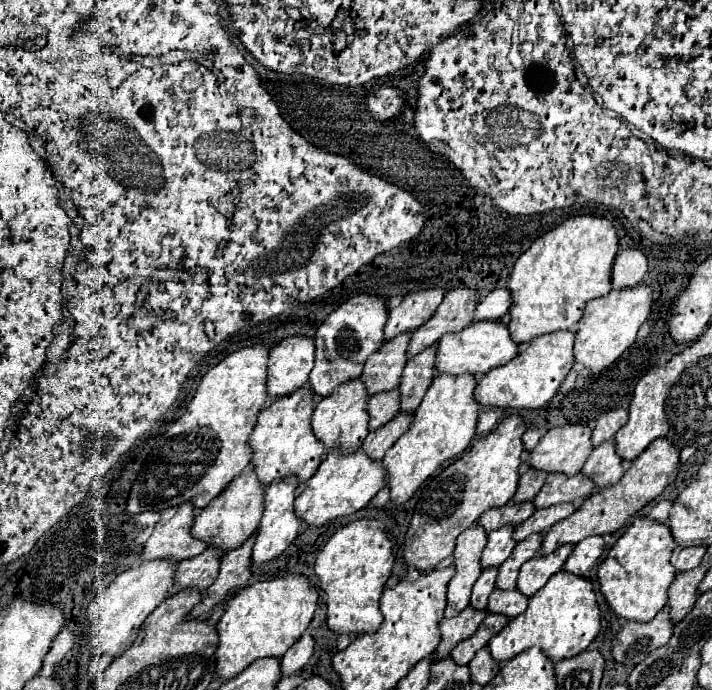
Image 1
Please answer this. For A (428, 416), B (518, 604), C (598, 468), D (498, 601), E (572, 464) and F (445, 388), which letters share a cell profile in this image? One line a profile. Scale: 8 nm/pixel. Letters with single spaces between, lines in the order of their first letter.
A F
B D
C
E

